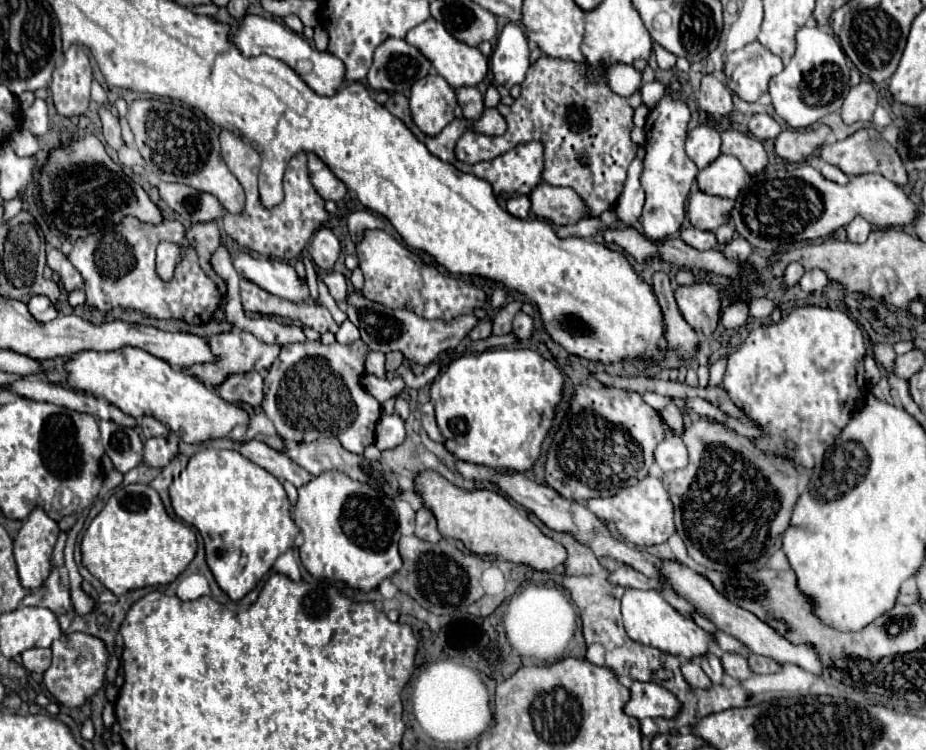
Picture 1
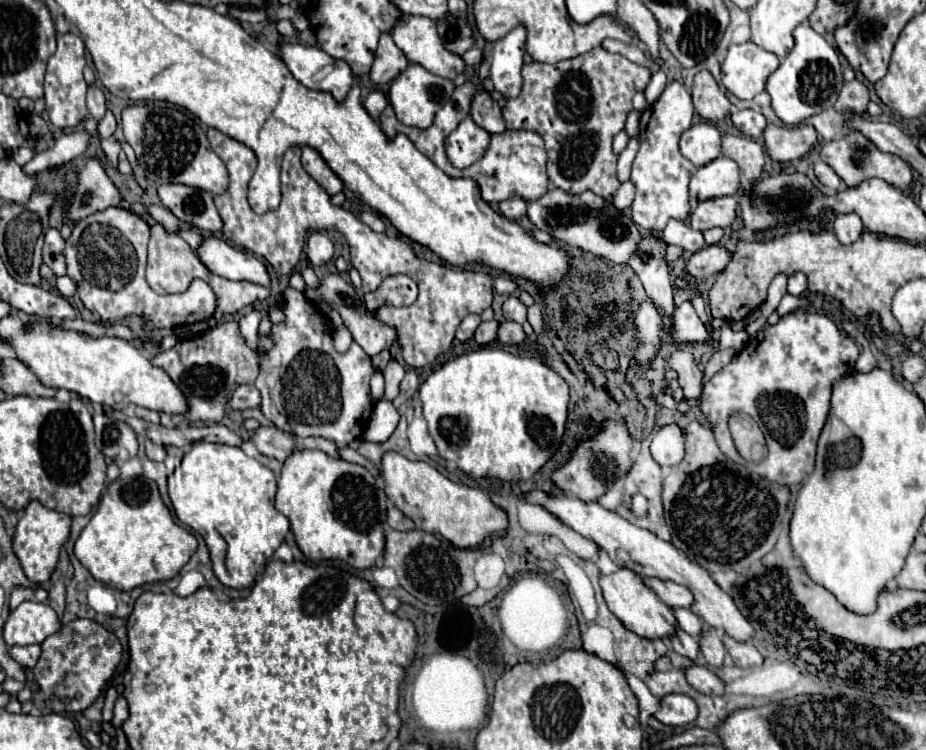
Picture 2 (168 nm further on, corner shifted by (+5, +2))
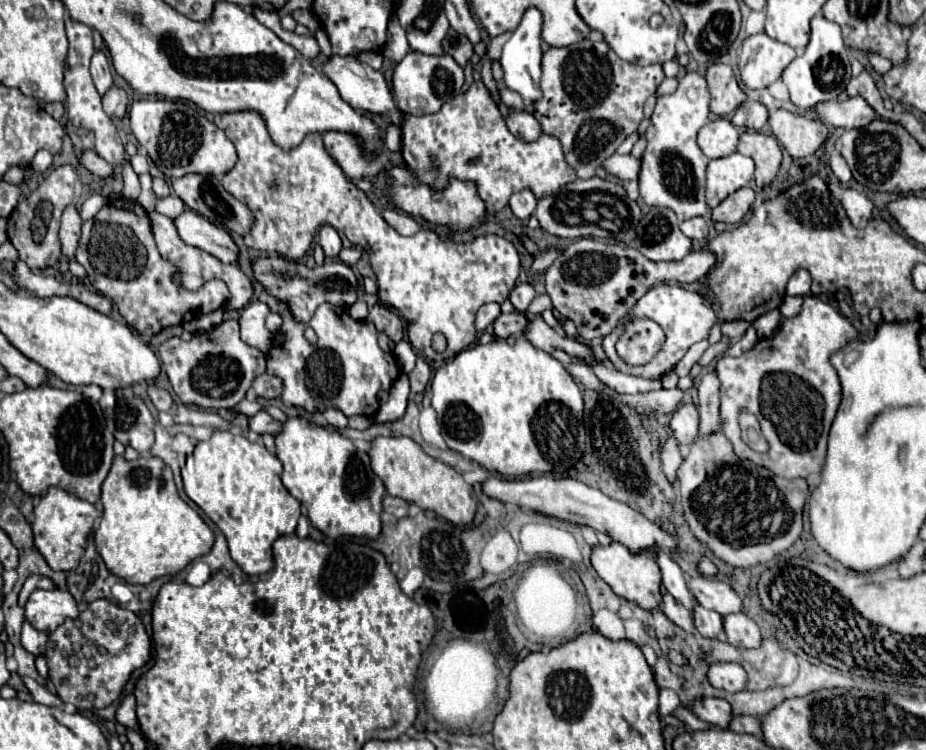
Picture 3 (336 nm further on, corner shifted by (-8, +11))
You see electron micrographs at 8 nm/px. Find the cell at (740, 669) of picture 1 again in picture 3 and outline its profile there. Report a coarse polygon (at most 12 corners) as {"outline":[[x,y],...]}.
{"outline":[[695,604],[693,620],[705,638],[723,632],[723,616]]}

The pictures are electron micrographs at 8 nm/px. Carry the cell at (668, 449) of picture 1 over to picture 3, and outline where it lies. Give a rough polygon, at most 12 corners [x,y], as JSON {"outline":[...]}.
{"outline":[[683,404],[673,412],[671,432],[681,448],[699,432],[695,404]]}

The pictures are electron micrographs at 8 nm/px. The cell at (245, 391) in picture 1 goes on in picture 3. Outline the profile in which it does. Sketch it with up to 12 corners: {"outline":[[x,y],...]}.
{"outline":[[261,374],[253,390],[261,398],[279,398],[281,380]]}

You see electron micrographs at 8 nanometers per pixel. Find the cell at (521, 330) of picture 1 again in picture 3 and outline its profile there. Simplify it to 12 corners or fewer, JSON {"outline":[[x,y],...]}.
{"outline":[[517,284],[509,296],[511,304],[525,312],[535,298],[531,284]]}

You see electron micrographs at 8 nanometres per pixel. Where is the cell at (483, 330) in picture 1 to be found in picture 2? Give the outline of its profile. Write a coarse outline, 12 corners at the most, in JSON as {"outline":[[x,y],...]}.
{"outline":[[496,319],[480,323],[476,343],[488,345],[498,337]]}

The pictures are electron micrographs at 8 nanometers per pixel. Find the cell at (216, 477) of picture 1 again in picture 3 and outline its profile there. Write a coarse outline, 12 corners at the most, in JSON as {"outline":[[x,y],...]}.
{"outline":[[215,430],[185,493],[249,576],[273,568],[299,502],[261,442]]}

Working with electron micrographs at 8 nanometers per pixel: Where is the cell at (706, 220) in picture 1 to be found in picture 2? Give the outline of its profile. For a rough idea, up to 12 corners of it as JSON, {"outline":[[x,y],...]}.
{"outline":[[736,197],[698,203],[690,225],[698,231],[730,227],[736,219]]}

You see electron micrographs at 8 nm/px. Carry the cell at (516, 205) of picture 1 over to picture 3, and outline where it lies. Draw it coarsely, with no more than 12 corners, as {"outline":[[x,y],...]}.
{"outline":[[521,190],[509,198],[513,214],[527,220],[537,206],[531,190]]}

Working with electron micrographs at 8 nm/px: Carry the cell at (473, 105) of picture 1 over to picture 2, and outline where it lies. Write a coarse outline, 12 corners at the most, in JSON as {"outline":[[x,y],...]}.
{"outline":[[486,91],[472,101],[472,119],[488,133],[506,131],[502,109]]}

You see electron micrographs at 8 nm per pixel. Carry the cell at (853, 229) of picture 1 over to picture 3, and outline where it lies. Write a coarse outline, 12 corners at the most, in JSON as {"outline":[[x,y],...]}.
{"outline":[[845,190],[841,204],[855,228],[871,220],[873,202],[857,190]]}

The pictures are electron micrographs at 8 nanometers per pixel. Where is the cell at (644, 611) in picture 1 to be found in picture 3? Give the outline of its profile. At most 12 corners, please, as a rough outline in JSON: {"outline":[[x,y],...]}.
{"outline":[[595,546],[591,564],[613,592],[661,606],[661,570],[647,552]]}

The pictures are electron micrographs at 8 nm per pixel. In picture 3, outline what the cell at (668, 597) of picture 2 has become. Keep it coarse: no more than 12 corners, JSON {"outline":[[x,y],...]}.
{"outline":[[707,576],[687,582],[693,598],[721,616],[741,610],[741,598]]}

